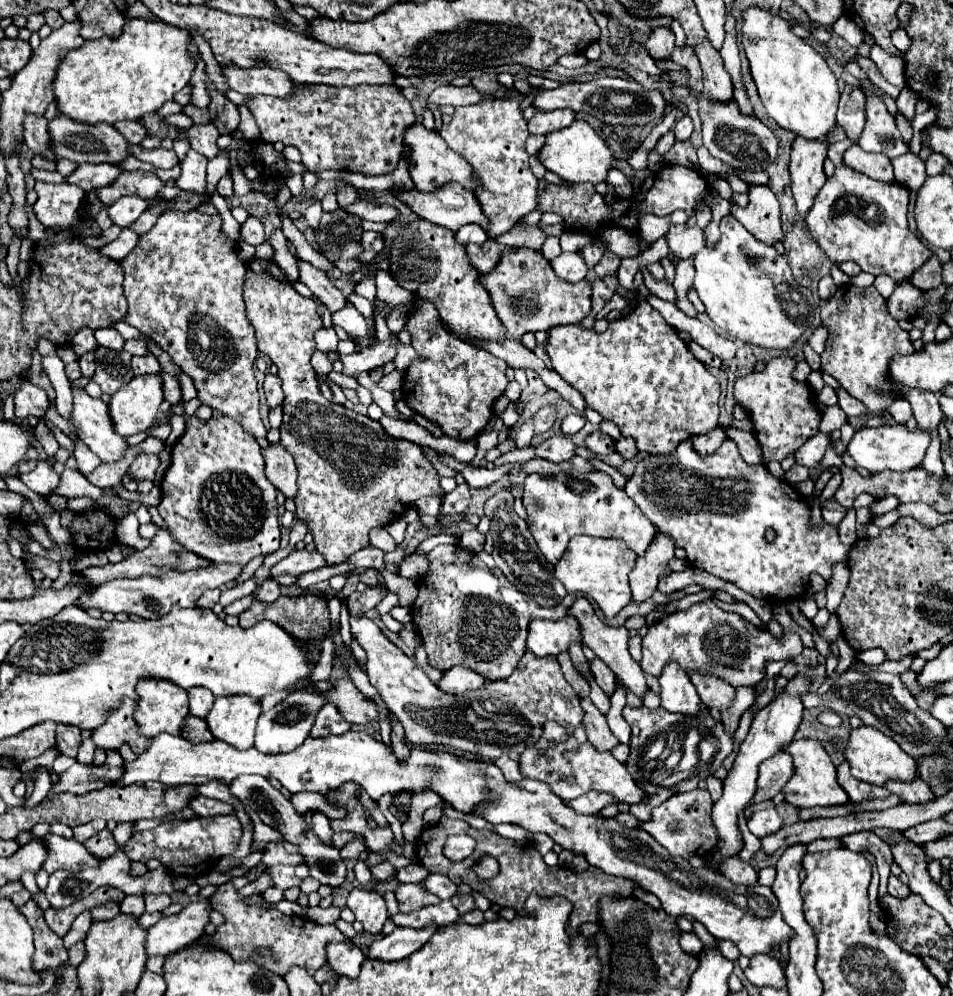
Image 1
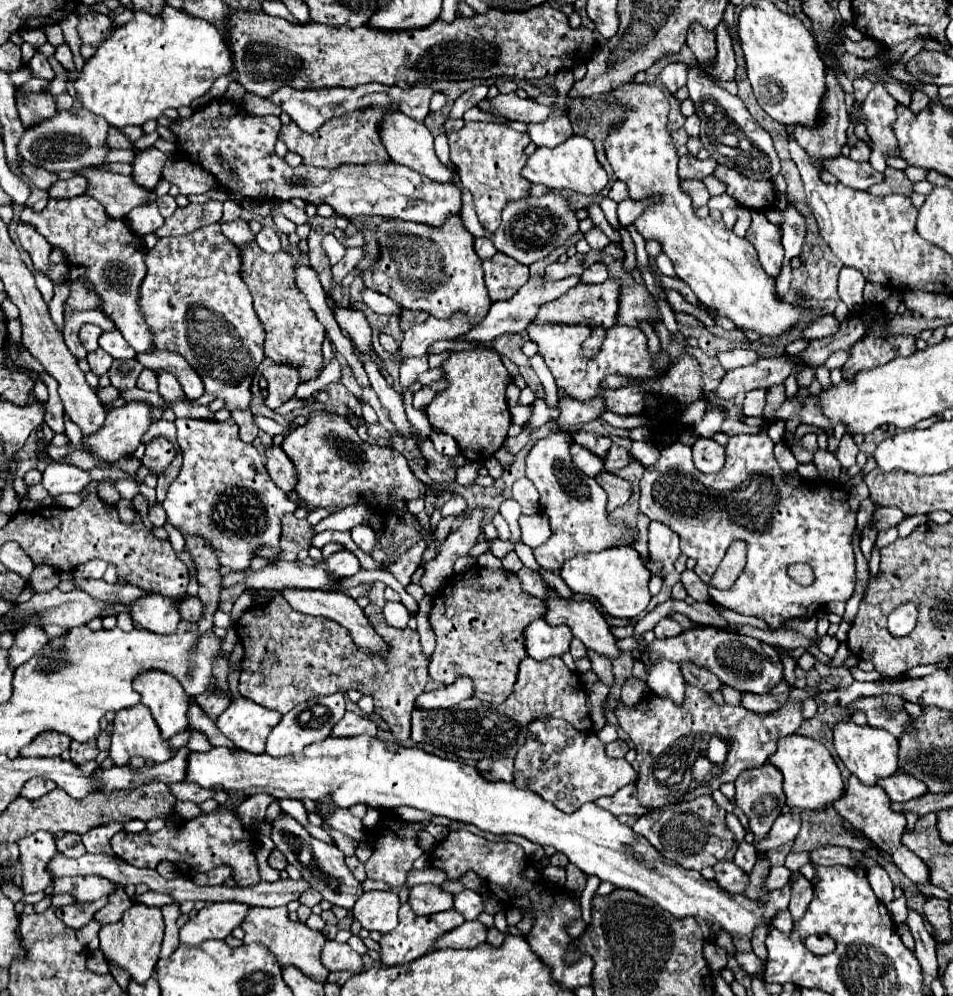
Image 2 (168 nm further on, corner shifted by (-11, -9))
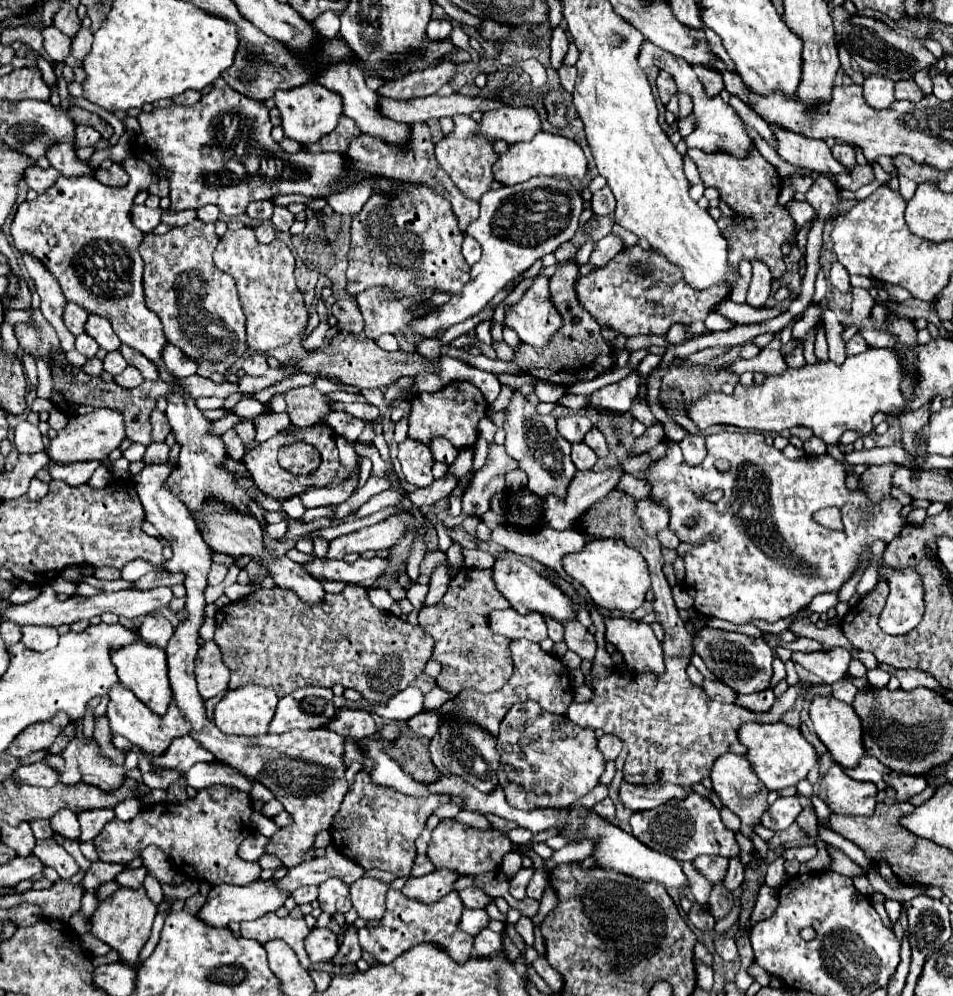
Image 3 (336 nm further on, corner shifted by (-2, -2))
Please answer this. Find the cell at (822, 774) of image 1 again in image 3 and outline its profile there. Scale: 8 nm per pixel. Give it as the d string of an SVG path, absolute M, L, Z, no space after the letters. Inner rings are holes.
M748 722L738 728L738 740L748 748L746 758L754 770L754 774L764 782L768 790L780 790L788 786L796 786L802 778L808 776L810 768L816 764L816 750L812 744L804 740L798 728L792 728L784 722Z

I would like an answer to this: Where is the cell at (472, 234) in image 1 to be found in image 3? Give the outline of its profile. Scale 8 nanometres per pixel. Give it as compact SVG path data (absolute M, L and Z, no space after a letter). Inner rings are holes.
M466 236L466 238L464 238L464 244L462 244L462 256L464 256L466 264L468 264L468 266L476 264L478 258L480 258L480 254L482 254L482 250L480 250L478 242L476 242L474 238Z

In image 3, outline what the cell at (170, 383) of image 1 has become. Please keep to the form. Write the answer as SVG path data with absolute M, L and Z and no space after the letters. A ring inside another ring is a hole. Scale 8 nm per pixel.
M120 346L118 350L124 354L124 358L126 358L126 362L128 362L130 366L134 366L134 368L138 368L138 370L142 372L142 376L144 376L146 380L158 380L158 370L156 370L156 366L154 366L146 356L138 354L138 352L136 352L134 348L130 348L130 346Z

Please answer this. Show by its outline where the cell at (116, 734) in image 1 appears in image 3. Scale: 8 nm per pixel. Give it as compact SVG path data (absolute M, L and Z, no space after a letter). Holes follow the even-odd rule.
M114 684L110 688L110 702L108 702L108 710L106 716L110 720L110 730L112 734L120 734L126 740L130 740L136 748L140 748L142 752L148 752L152 756L160 756L166 752L166 748L170 746L170 742L182 734L188 734L192 730L190 722L186 722L186 718L182 718L182 712L178 710L178 706L174 706L174 700L170 702L170 710L164 716L154 714L150 708L144 706L144 702L140 702L130 690L126 690L122 684Z

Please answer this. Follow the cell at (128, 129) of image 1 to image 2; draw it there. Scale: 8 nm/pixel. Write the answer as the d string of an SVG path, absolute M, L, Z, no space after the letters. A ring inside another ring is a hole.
M115 127L109 129L107 145L113 149L133 149L133 141L121 129L115 129Z

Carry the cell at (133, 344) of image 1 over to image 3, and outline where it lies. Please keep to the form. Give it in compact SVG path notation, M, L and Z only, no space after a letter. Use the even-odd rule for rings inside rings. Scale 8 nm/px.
M168 344L168 346L164 348L162 360L164 360L166 368L168 368L176 378L180 378L180 380L196 374L196 370L198 370L196 362L194 362L190 356L186 356L182 350L178 350L178 346L172 346L172 344Z

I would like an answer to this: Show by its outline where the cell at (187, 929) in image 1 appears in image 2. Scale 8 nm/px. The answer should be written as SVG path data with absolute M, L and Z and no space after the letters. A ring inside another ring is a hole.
M211 903L205 905L197 915L193 915L179 931L181 943L201 945L209 939L225 939L235 927L241 925L247 913L243 903Z

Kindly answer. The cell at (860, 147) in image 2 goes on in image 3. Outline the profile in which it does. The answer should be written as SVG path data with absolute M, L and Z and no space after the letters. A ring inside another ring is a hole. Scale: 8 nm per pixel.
M836 144L832 148L832 154L838 162L842 162L842 166L846 166L848 170L852 170L856 166L856 154L854 154L854 148L848 146L848 144Z

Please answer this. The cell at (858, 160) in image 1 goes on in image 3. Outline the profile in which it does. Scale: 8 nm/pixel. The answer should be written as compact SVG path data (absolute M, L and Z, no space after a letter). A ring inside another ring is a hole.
M784 130L772 132L772 134L778 142L776 154L782 160L786 160L794 166L810 168L814 172L830 170L832 174L840 174L840 172L848 174L848 170L838 160L834 160L832 152L824 140L812 140L812 138L806 138L802 134L784 132Z

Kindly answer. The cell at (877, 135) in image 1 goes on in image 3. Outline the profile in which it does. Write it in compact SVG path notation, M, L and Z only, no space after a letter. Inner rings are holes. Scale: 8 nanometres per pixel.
M866 76L864 98L876 110L888 108L896 100L894 98L894 82L888 78L882 78L882 76Z

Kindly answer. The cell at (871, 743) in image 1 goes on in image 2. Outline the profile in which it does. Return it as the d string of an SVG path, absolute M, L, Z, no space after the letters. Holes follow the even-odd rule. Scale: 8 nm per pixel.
M851 719L841 721L833 727L833 743L845 767L851 771L851 775L859 777L863 785L875 785L879 779L887 779L899 771L899 745L885 729L875 729L871 725L859 727Z

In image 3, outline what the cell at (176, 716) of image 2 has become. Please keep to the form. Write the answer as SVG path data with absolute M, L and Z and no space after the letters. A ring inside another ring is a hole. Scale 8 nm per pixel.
M132 642L118 650L112 650L112 664L116 666L116 674L120 682L130 688L138 700L142 700L152 712L158 716L164 716L170 704L170 682L168 682L168 666L166 666L166 654L162 648L144 644L144 642Z

